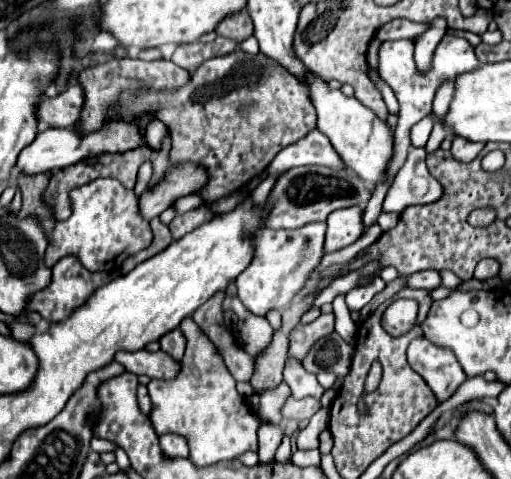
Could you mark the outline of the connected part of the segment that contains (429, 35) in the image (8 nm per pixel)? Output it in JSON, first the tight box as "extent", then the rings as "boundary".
{"extent":[415,18,447,72],"boundary":[[[435,18],[431,22],[431,28],[415,40],[415,64],[417,64],[419,72],[427,72],[427,68],[431,68],[435,48],[439,46],[439,40],[443,40],[445,34],[447,34],[445,20]]]}

